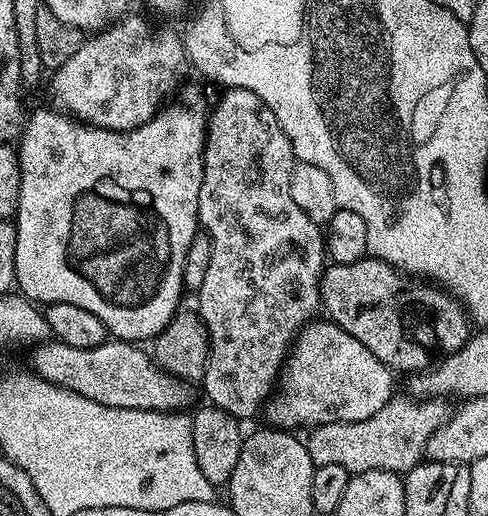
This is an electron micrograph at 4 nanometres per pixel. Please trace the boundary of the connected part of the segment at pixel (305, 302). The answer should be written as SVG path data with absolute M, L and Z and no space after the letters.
M227 87L222 92L219 102L216 105L214 102L207 119L203 147L203 182L199 196L199 223L202 232L206 233L211 240L211 258L209 267L205 271L205 283L201 283L197 291L199 297L197 312L199 318L205 323L207 339L211 342L201 388L210 404L216 405L218 409L229 415L246 419L246 417L255 417L258 413L260 416L268 397L277 388L279 374L283 371L283 365L287 362L287 355L291 352L295 338L299 336L304 325L320 312L319 281L323 278L325 268L325 233L320 226L313 223L313 219L309 219L309 215L305 215L305 211L301 211L301 207L297 207L293 195L289 195L289 175L293 175L293 167L296 163L295 152L291 150L285 131L281 131L281 123L277 123L277 115L273 115L273 111L269 111L269 107L265 107L265 103L257 99L253 91Z

